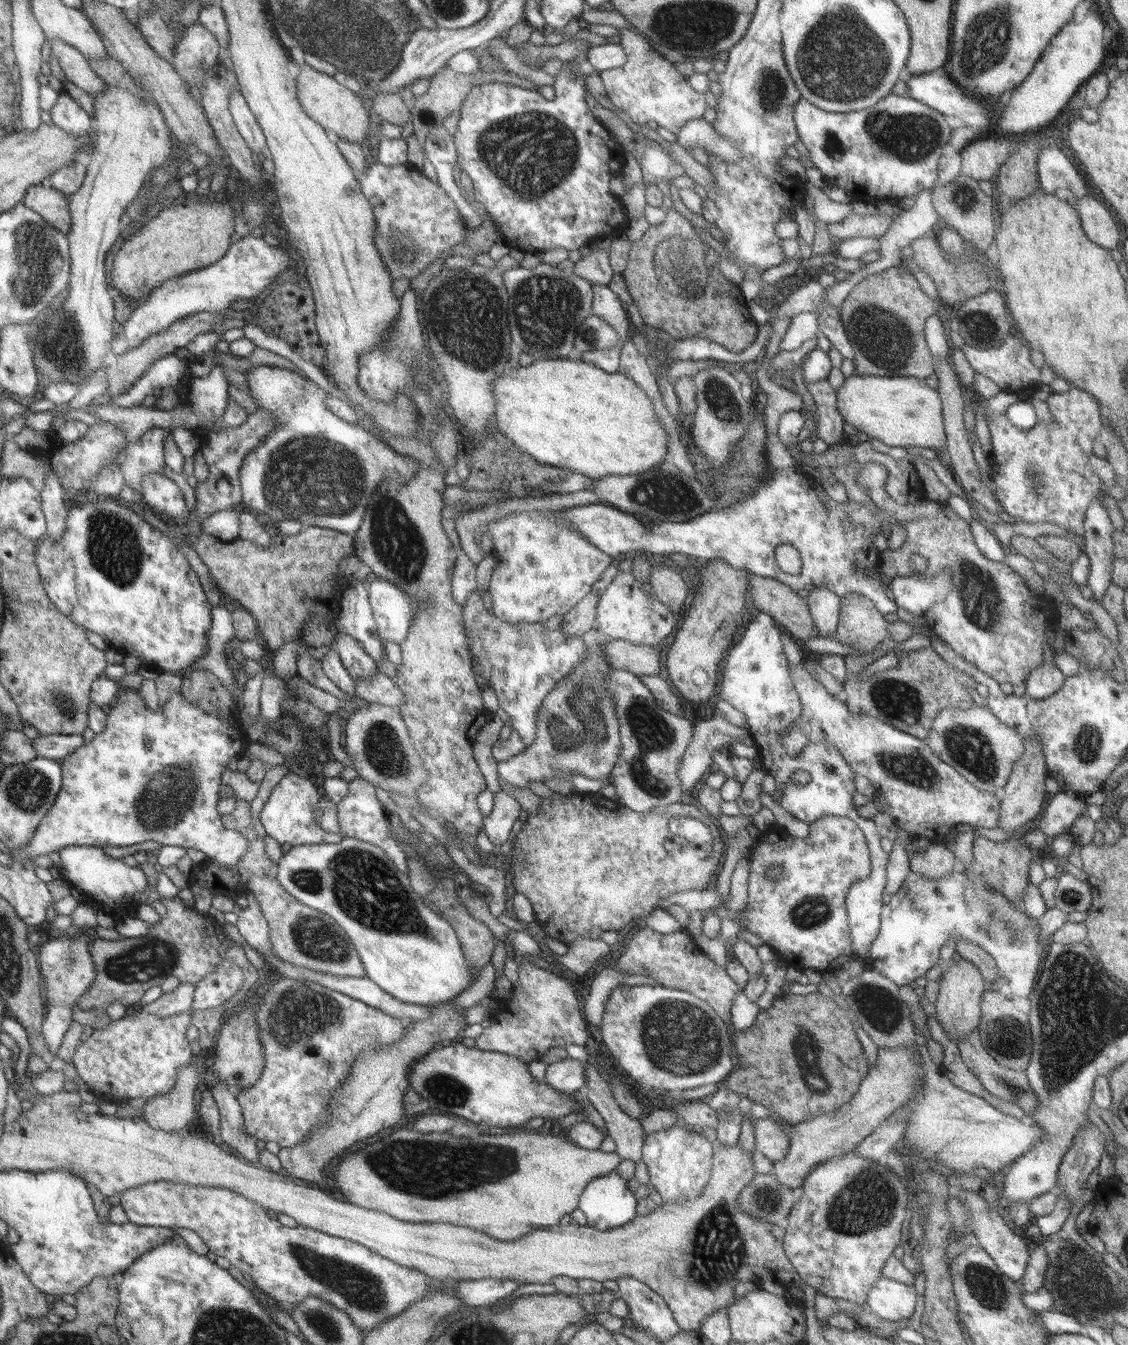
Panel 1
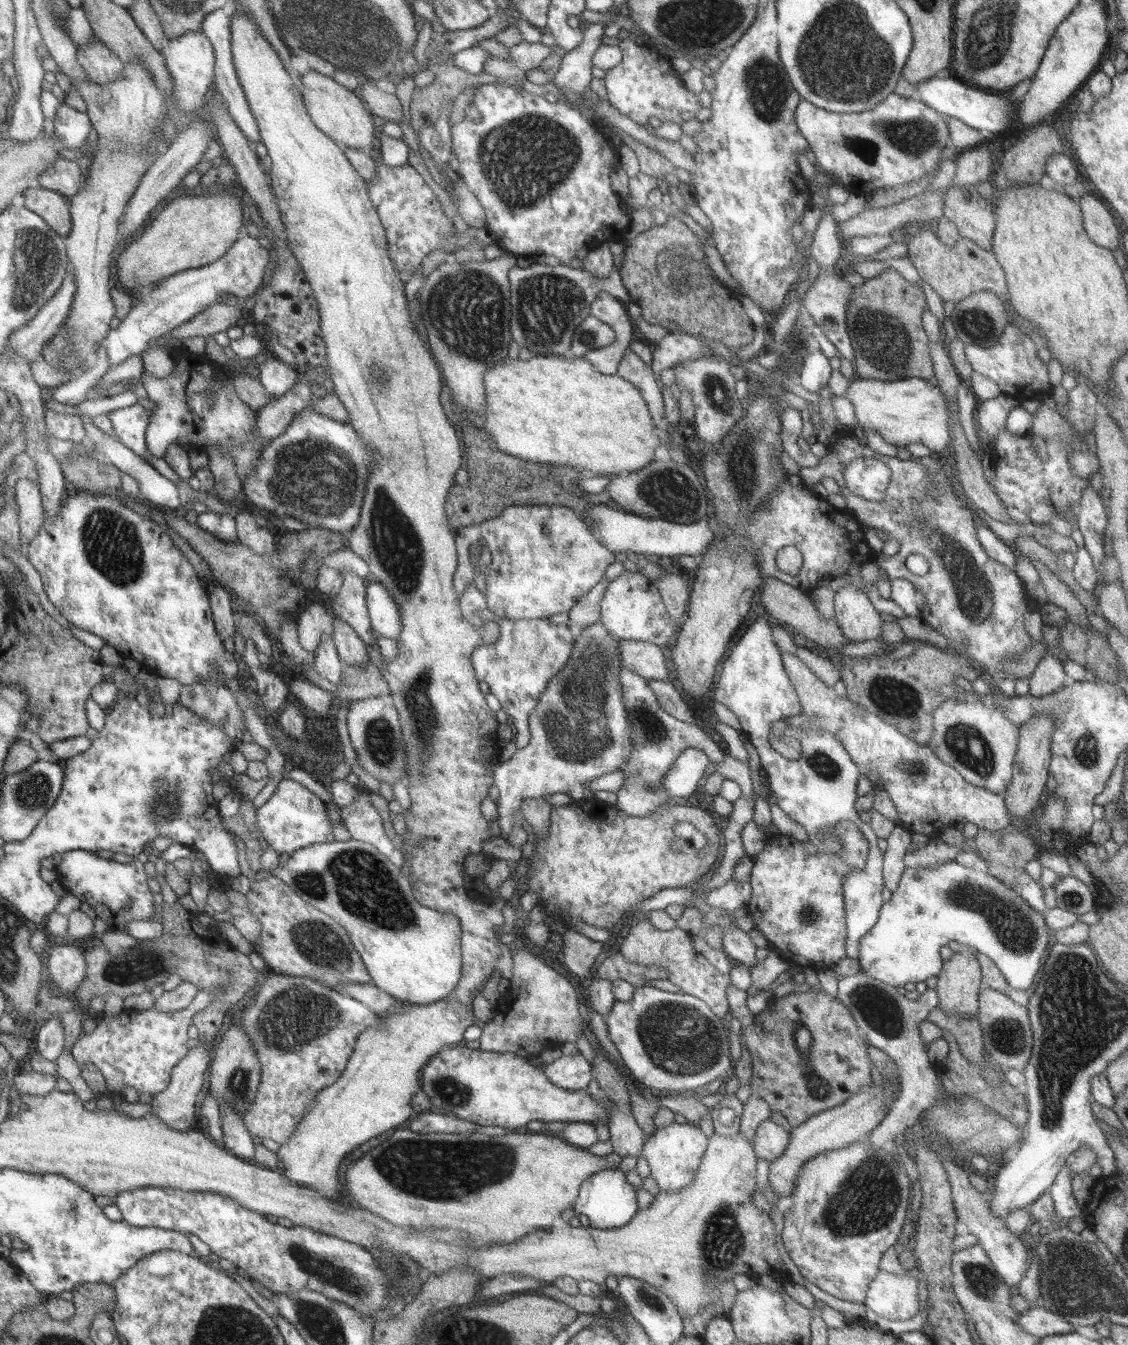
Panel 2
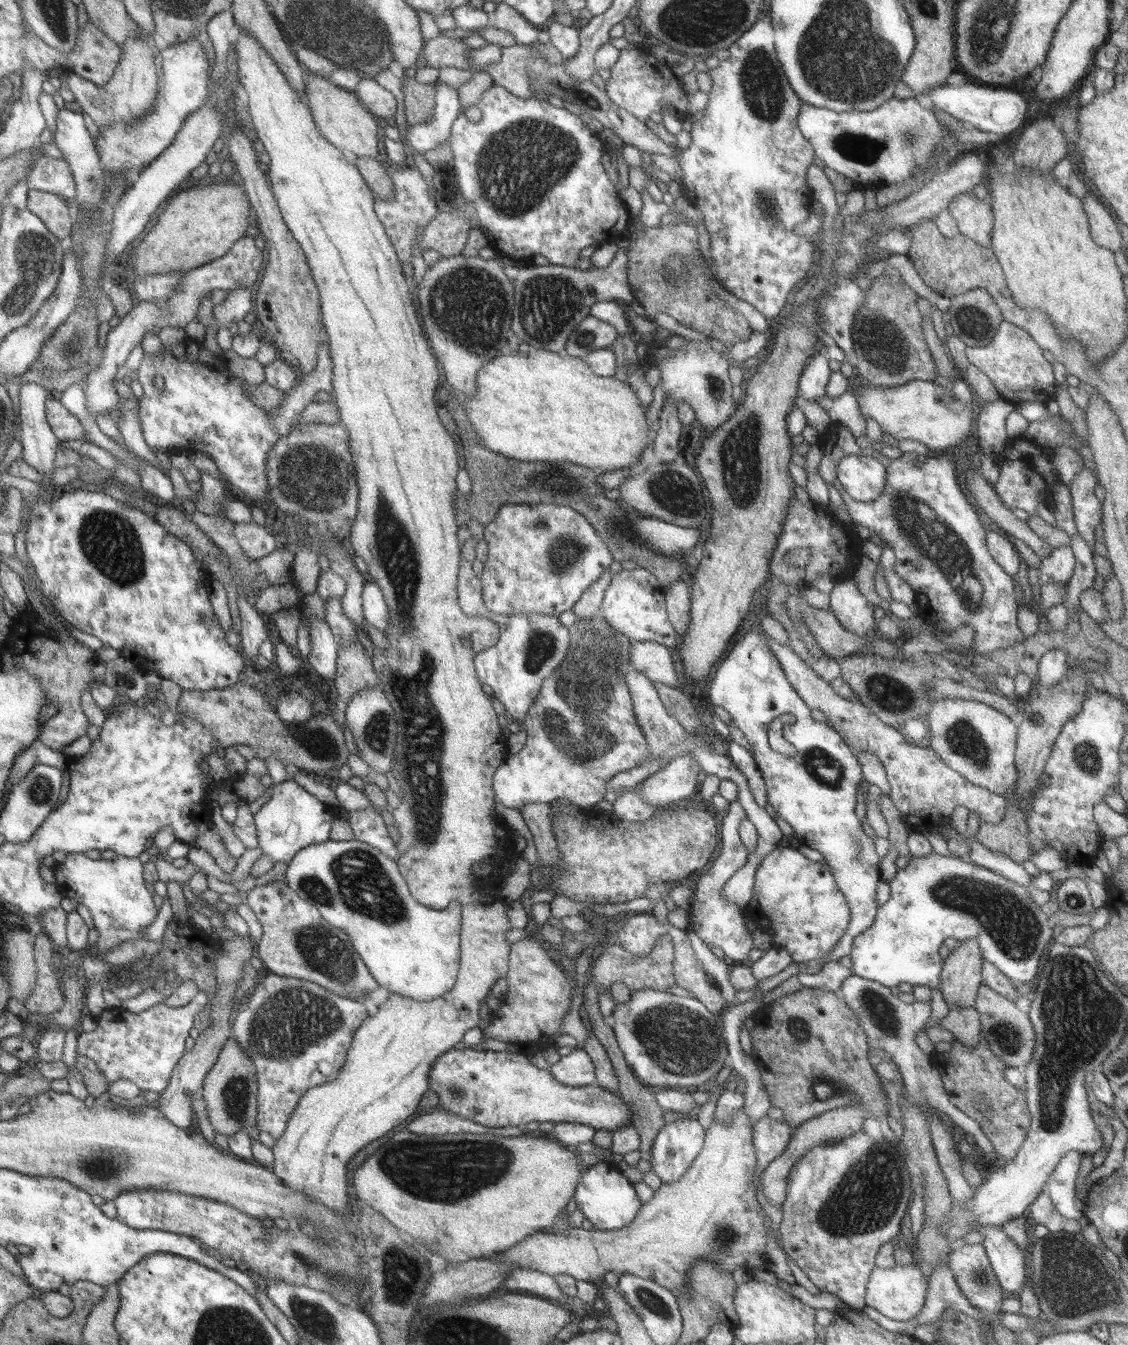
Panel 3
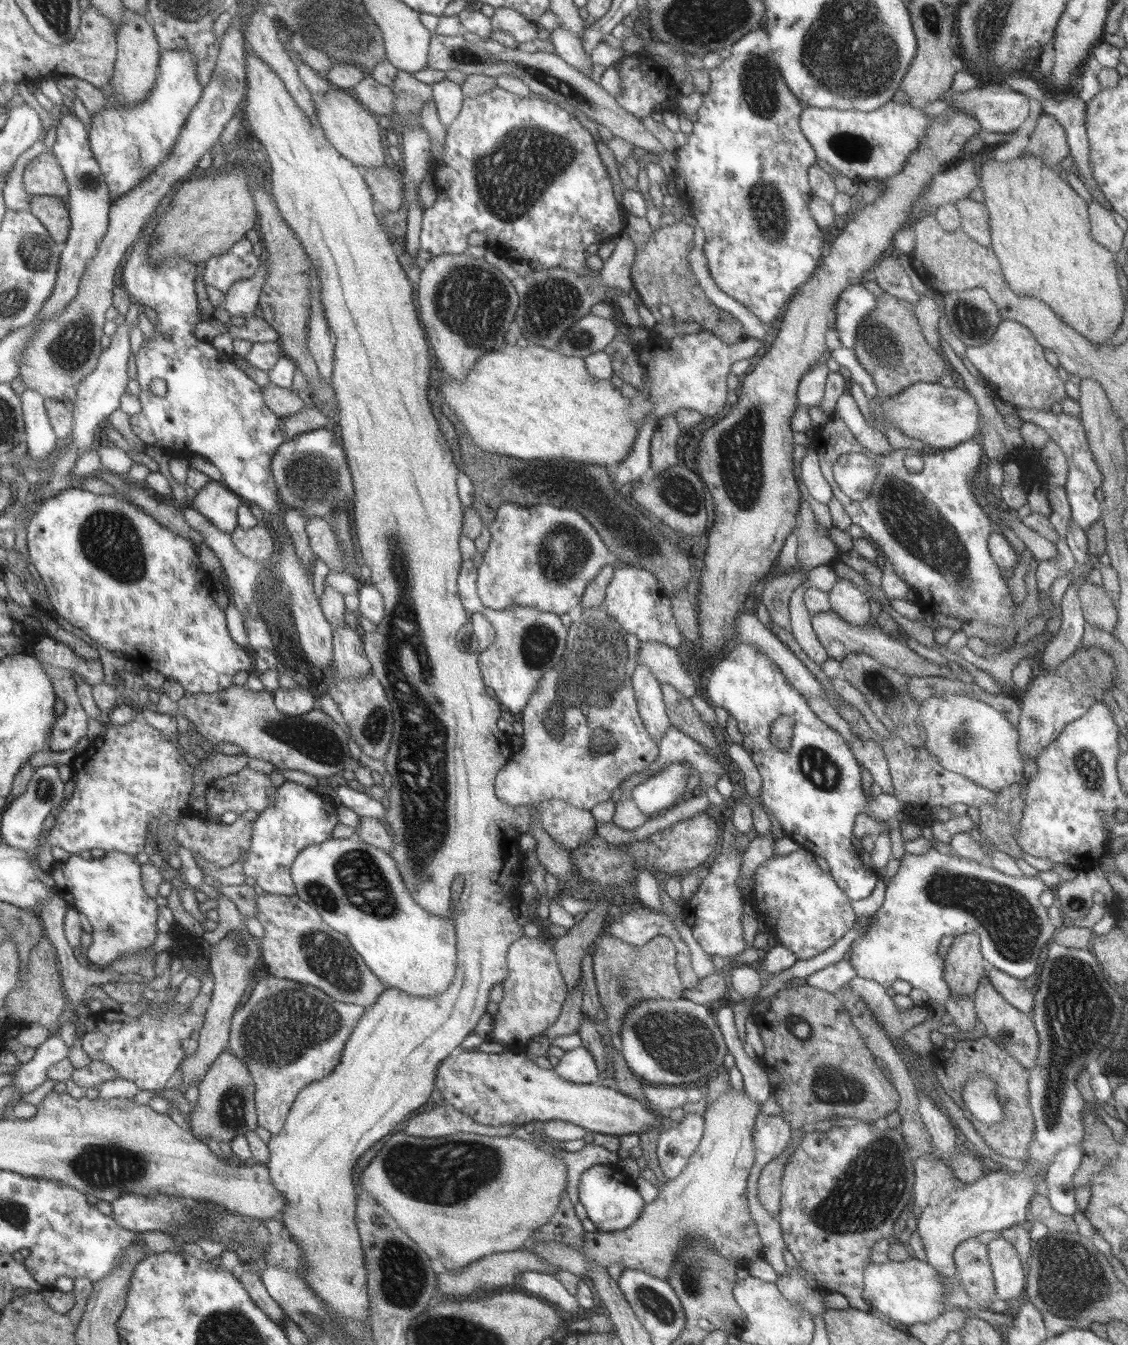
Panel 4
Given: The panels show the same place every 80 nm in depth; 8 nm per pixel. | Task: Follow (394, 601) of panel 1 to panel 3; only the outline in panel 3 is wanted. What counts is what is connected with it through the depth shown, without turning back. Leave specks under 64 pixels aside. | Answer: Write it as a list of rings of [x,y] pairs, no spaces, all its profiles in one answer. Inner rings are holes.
[[[370,579],[363,586],[361,604],[367,624],[385,632],[389,627],[390,609],[382,589]]]

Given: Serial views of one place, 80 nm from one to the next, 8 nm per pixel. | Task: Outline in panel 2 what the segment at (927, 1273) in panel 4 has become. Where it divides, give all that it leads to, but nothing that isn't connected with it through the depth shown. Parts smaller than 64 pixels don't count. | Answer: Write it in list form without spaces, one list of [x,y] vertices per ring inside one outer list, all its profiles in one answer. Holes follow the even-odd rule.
[[[879,1270],[863,1302],[880,1318],[892,1321],[908,1321],[919,1312],[918,1285],[907,1271],[904,1277]]]

